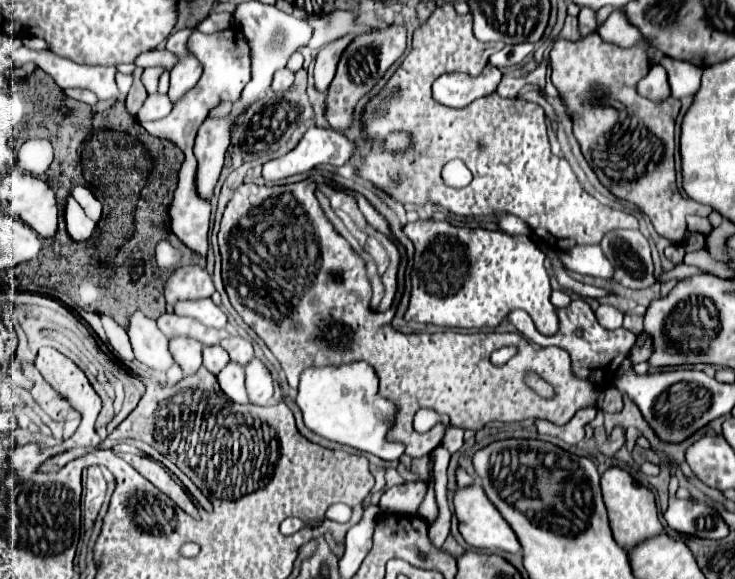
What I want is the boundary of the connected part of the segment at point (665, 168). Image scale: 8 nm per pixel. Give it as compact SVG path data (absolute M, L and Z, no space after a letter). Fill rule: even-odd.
M597 32L577 42L557 38L549 54L549 60L553 68L553 74L551 74L553 86L559 90L559 96L565 102L567 112L573 120L573 136L579 142L585 160L589 162L589 166L593 168L601 184L611 194L635 204L645 216L649 216L659 236L665 236L673 244L679 244L687 230L685 216L691 210L695 212L695 206L689 206L687 210L687 200L677 190L677 176L675 176L675 162L673 162L673 148L675 148L673 130L675 130L675 118L679 114L681 102L675 98L669 98L663 104L651 104L651 100L643 100L635 92L635 84L651 68L651 62L647 58L647 52L643 50L643 44L637 44L633 48L621 48L617 44L601 40Z

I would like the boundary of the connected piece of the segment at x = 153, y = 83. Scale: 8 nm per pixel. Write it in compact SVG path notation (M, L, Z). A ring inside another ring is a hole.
M159 66L159 68L145 68L145 70L143 70L141 82L143 82L143 86L147 88L147 94L155 94L155 92L157 92L159 76L161 76L165 70L167 70L167 68L163 68L163 66Z

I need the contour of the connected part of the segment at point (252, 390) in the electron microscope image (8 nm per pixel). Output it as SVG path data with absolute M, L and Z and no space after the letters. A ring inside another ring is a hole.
M253 358L245 366L245 388L249 402L259 406L269 406L273 402L273 378L259 358Z

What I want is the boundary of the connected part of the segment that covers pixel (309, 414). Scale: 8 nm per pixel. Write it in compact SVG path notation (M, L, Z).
M363 360L343 366L311 366L303 370L295 402L303 412L305 424L319 436L375 454L383 460L399 460L405 452L401 442L389 442L387 432L395 424L397 404L379 396L379 378L371 364Z

